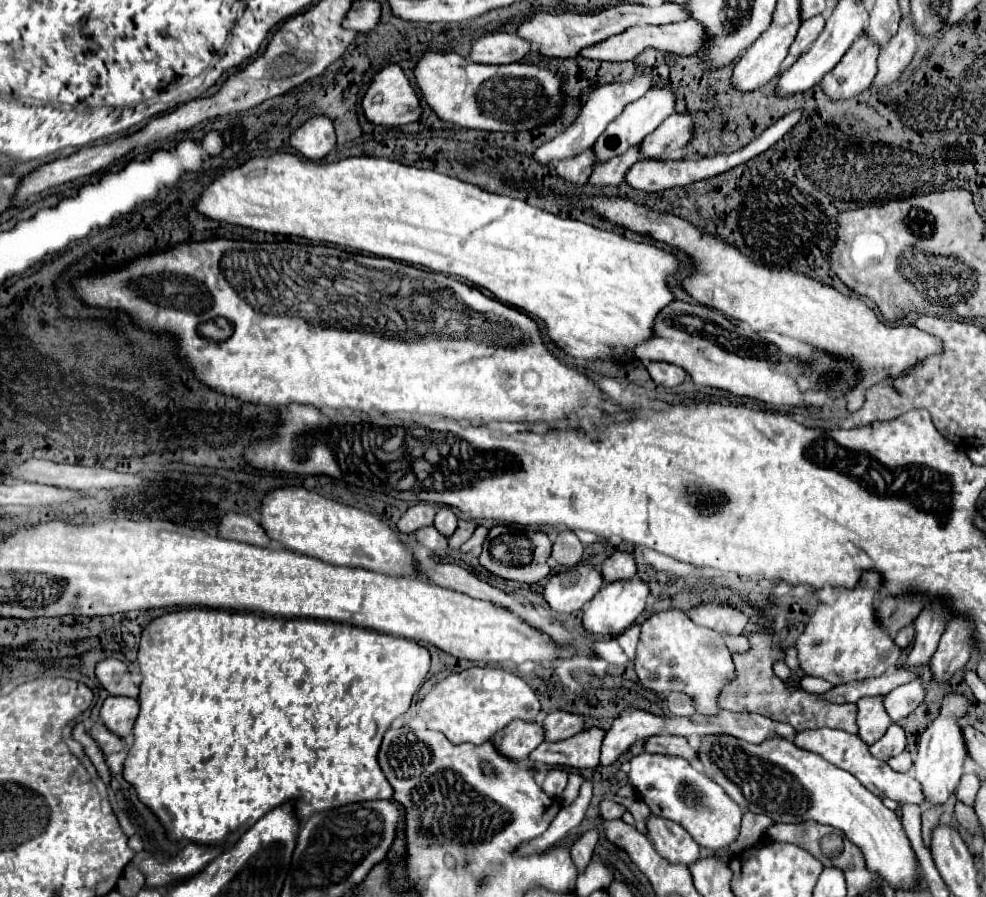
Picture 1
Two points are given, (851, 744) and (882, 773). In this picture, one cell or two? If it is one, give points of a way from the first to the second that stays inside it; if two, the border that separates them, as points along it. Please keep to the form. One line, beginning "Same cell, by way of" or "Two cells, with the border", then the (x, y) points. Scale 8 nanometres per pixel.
Same cell, by way of (869, 770)

